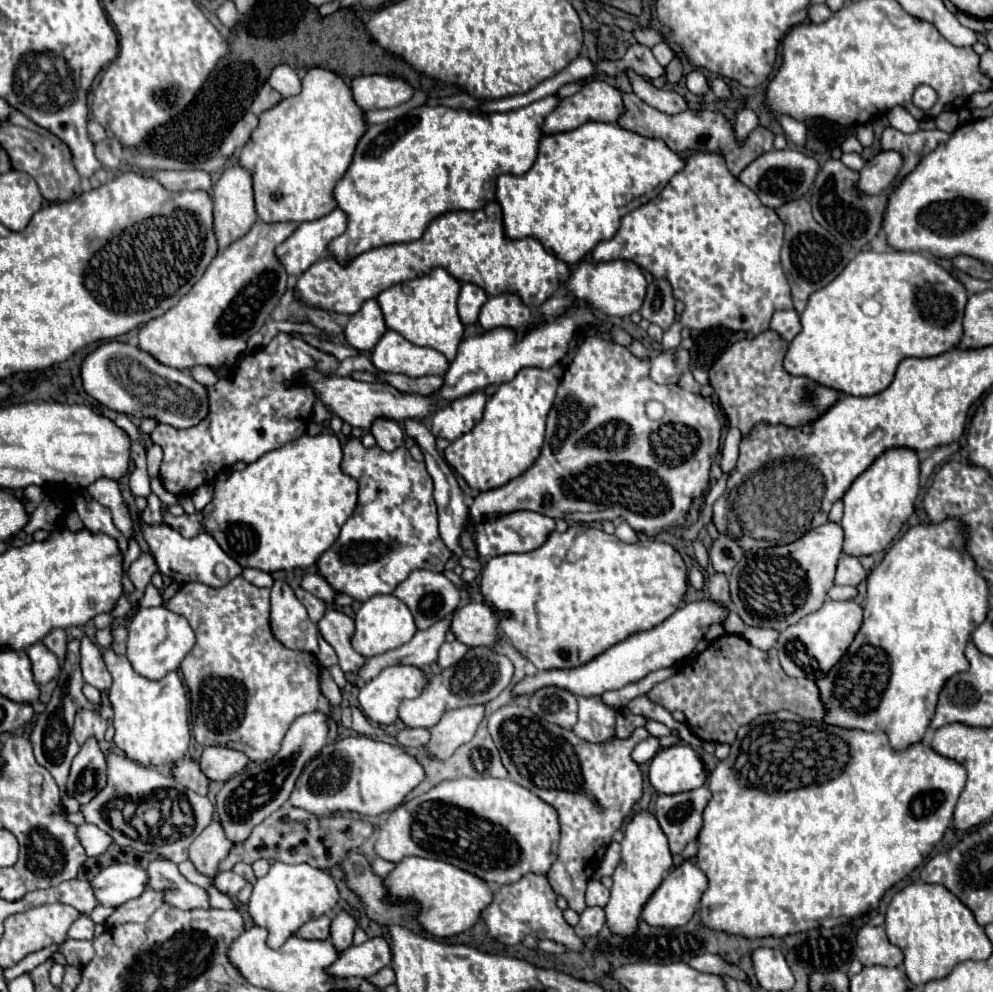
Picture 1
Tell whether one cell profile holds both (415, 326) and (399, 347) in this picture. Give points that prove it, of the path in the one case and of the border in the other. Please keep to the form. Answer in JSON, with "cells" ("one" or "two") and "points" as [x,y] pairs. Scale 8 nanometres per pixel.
{"cells":"two","points":[[388,329],[395,330],[395,332],[398,332],[409,342],[417,346],[434,348],[442,352],[449,361]]}

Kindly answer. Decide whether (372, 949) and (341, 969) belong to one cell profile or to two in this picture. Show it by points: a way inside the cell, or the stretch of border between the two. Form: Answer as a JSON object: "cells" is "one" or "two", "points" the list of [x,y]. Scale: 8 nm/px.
{"cells":"one","points":[[341,962]]}

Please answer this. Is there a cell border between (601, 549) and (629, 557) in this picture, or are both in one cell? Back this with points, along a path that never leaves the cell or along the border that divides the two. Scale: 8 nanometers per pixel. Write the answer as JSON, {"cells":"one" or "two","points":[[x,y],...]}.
{"cells":"one","points":[[616,557]]}

